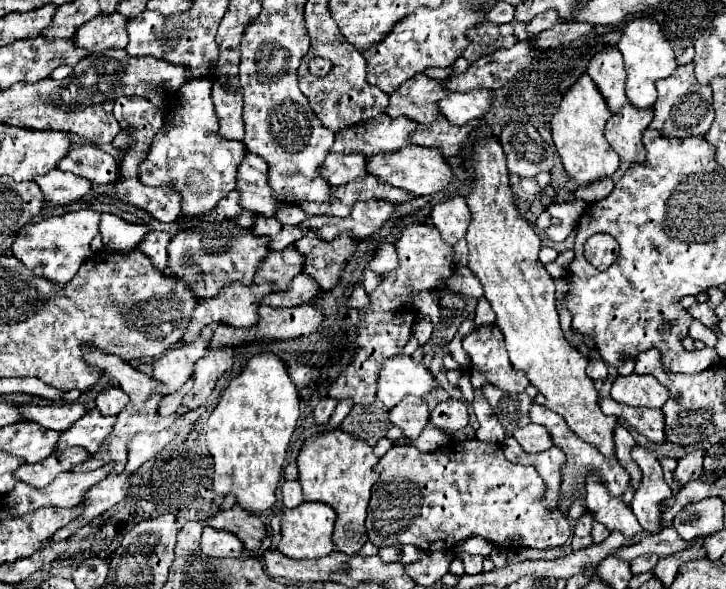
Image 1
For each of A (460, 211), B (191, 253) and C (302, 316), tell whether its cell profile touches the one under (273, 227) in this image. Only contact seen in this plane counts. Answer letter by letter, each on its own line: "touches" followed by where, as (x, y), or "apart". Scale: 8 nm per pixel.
A: apart
B: touches (262, 235)
C: apart

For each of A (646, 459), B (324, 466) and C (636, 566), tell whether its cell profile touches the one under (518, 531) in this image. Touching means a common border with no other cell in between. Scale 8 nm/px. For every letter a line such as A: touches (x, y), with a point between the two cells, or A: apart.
A: apart
B: touches (369, 500)
C: apart

